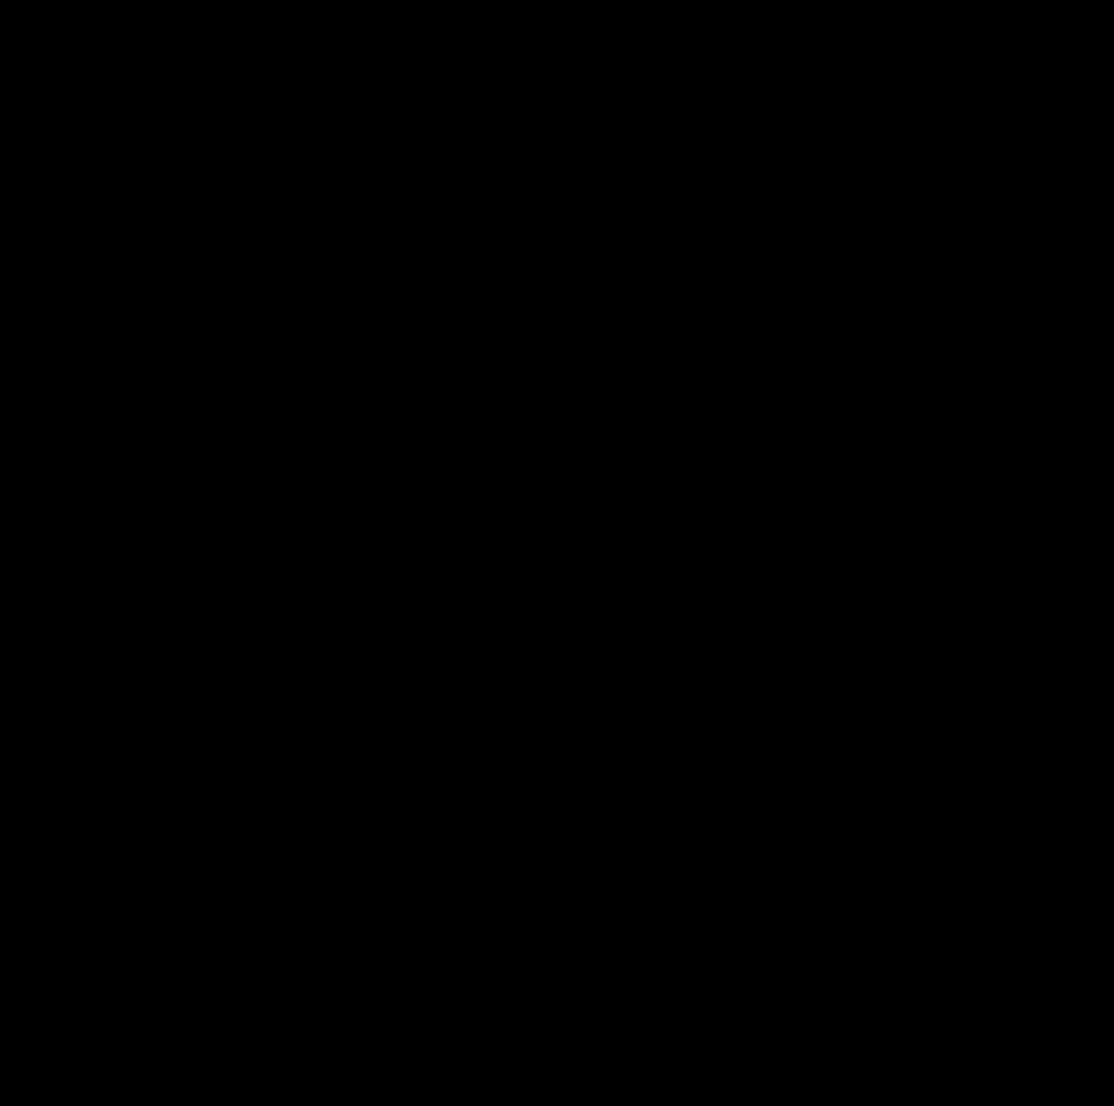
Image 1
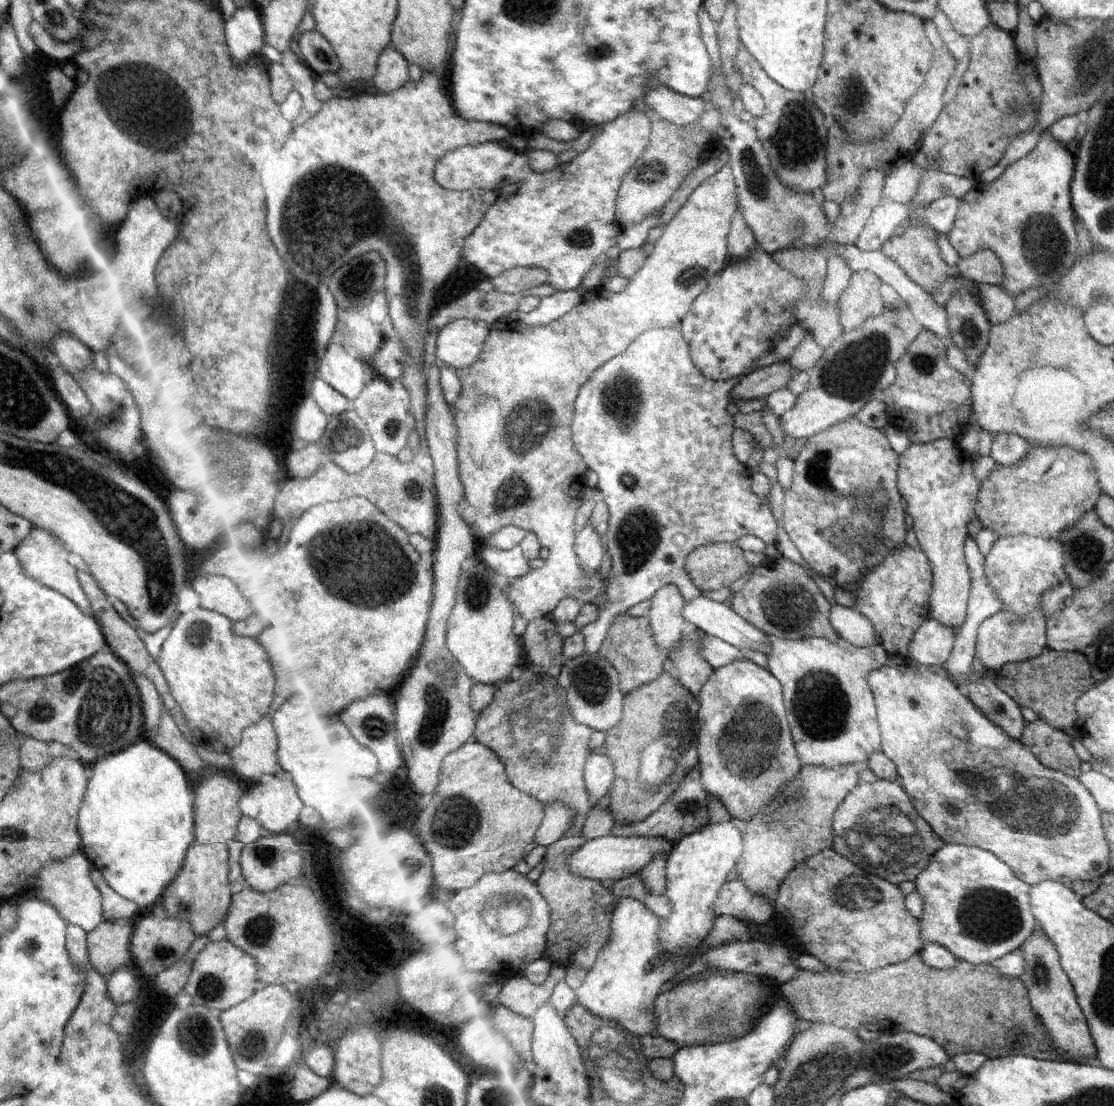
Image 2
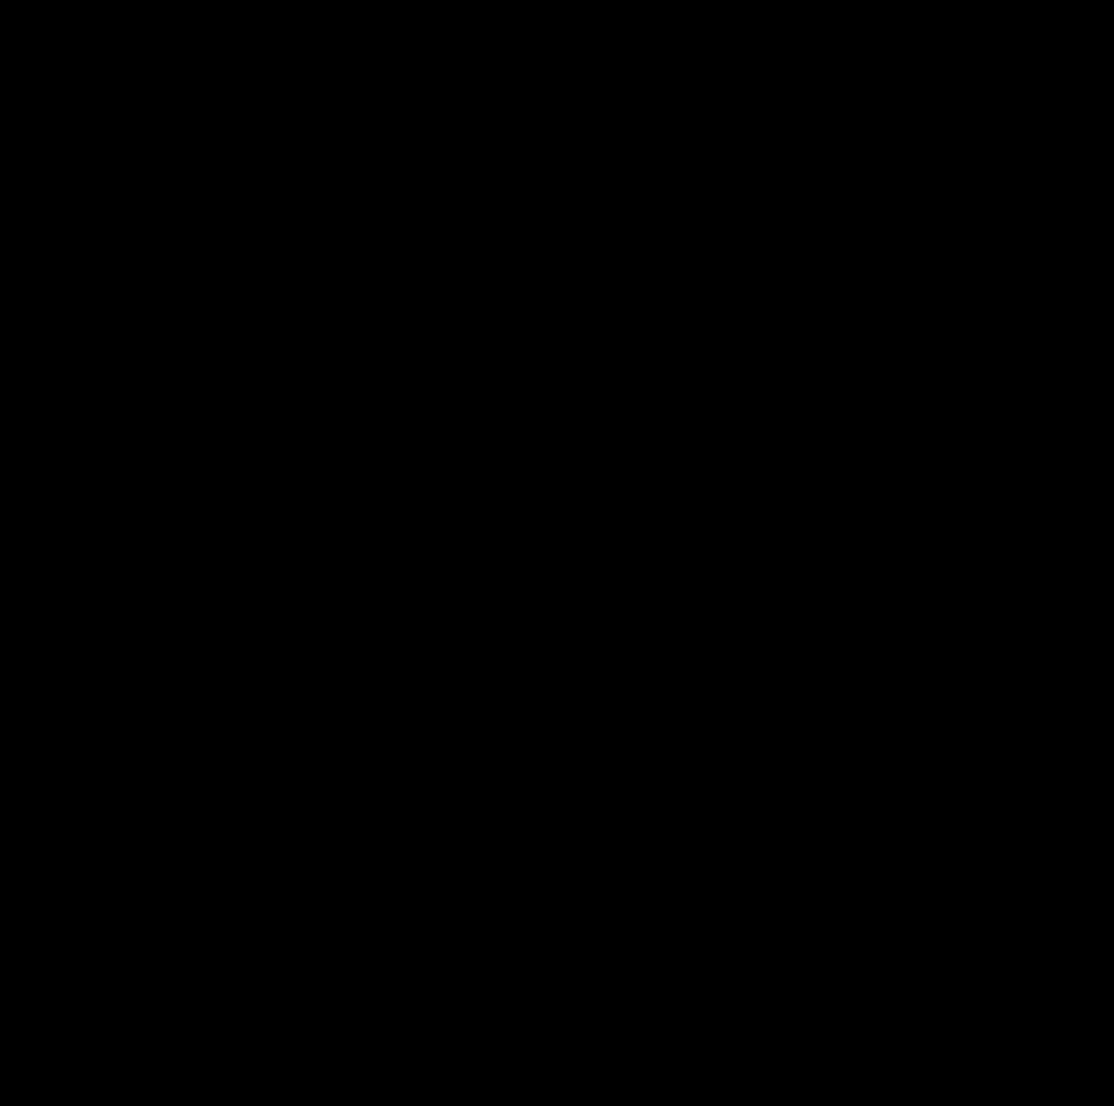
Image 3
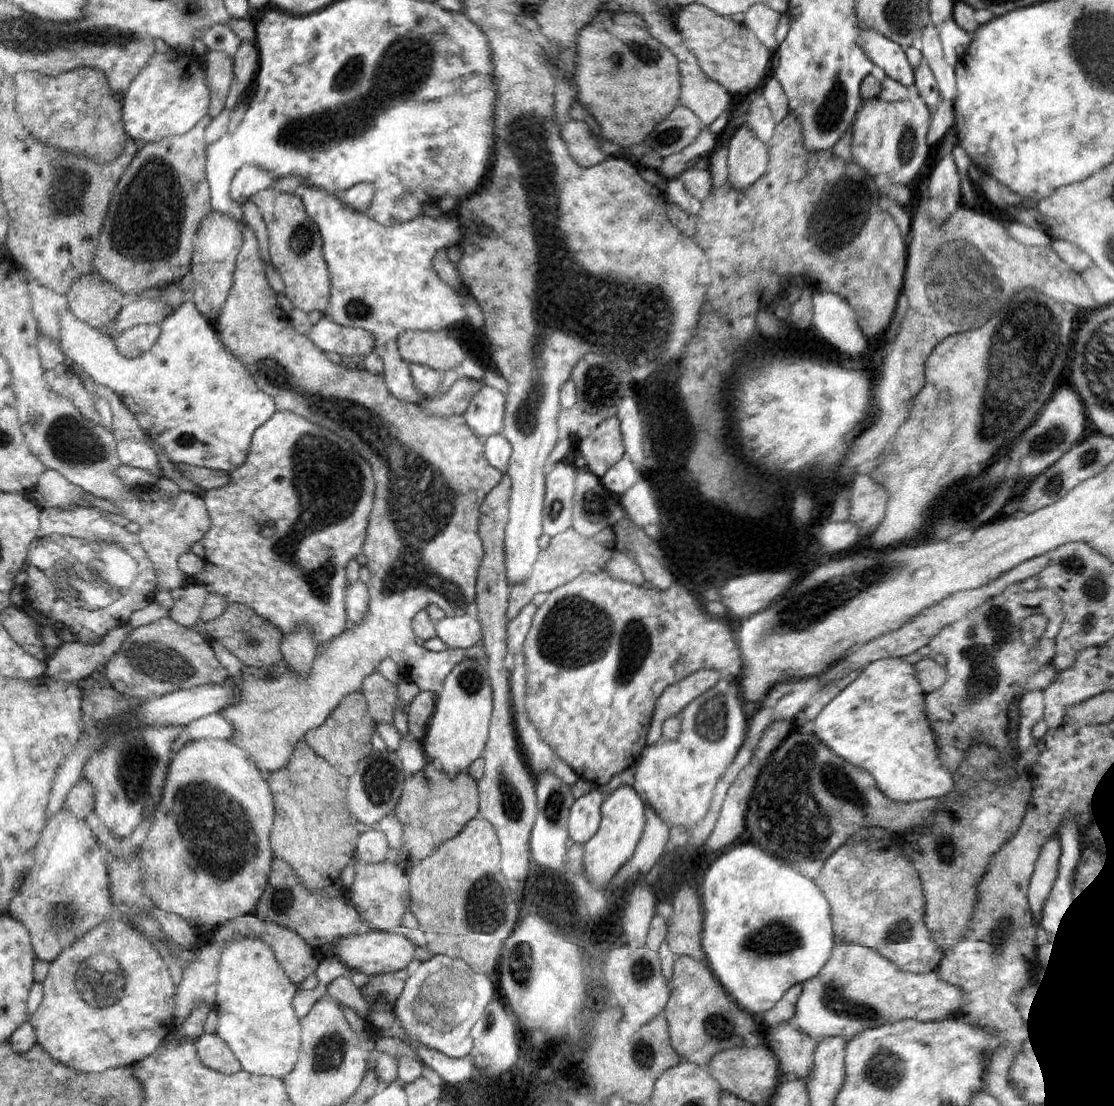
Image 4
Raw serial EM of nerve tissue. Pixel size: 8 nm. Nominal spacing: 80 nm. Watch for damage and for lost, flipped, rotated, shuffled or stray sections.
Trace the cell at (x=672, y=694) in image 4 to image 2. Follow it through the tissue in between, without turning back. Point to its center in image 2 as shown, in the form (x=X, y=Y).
(x=216, y=594)

